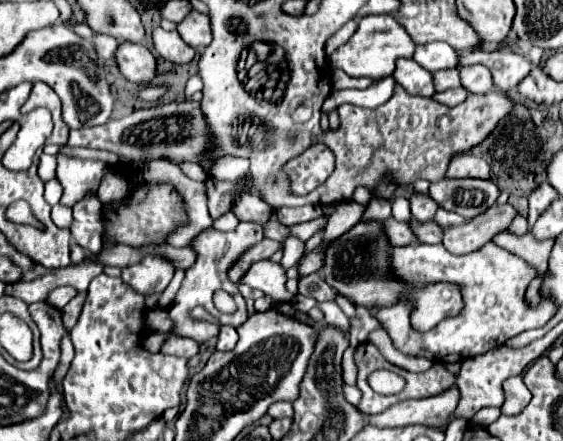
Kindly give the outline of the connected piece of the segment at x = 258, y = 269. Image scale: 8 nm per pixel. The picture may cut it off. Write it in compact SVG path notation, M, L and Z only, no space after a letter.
M257 261L249 267L239 283L249 285L251 289L261 289L265 295L273 297L277 303L291 301L291 293L285 291L285 271L279 263Z

